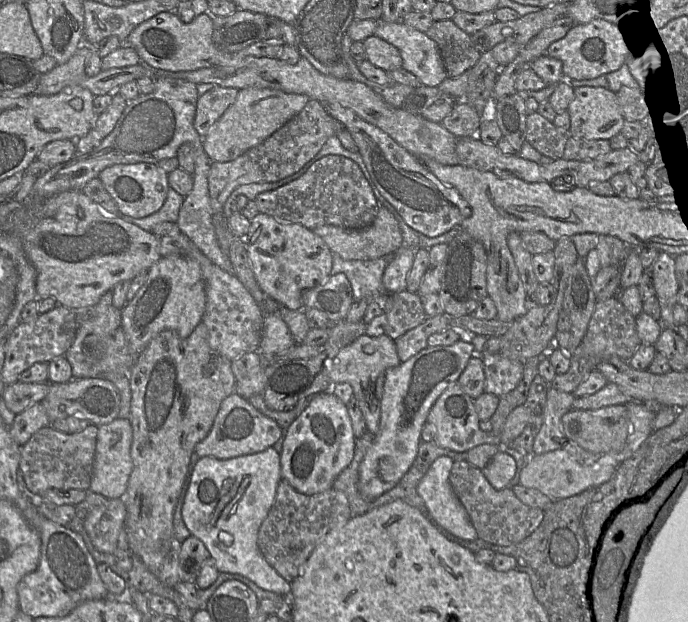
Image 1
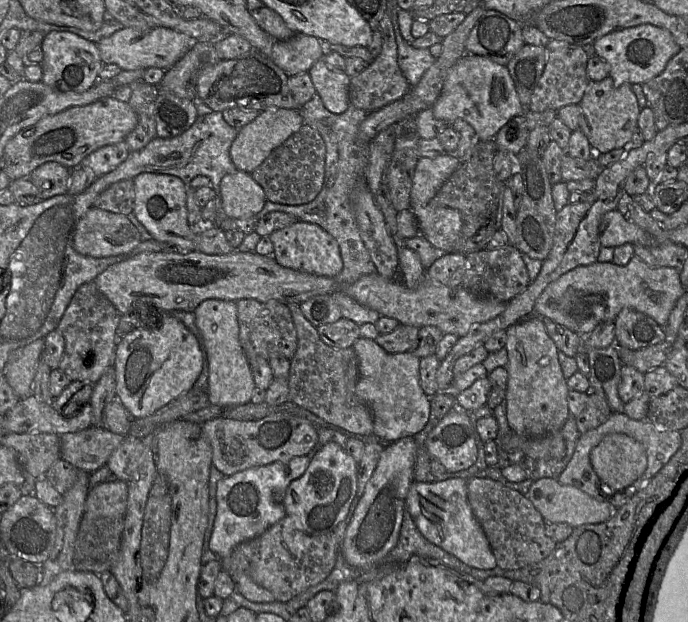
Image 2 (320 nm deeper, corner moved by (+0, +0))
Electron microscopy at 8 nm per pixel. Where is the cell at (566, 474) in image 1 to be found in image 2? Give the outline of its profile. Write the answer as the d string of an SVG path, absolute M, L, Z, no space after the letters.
M555 478L534 480L526 496L543 516L545 524L567 523L572 527L596 524L607 521L616 510L609 502L597 500L574 486L560 483Z

